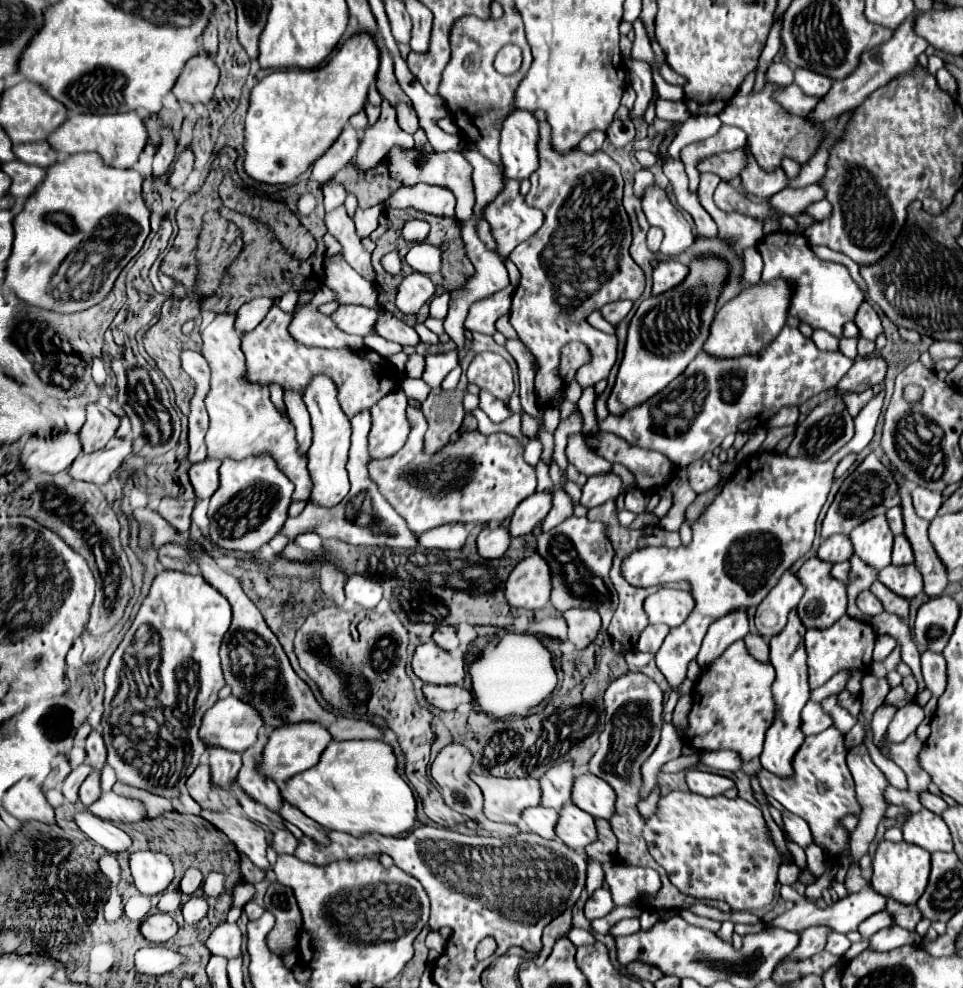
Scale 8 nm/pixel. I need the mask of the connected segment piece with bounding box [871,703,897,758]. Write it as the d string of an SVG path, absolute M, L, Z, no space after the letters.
M882 703L875 711L871 722L871 727L874 732L874 744L886 758L889 758L889 753L882 746L881 741L896 711L897 709L894 706L888 706Z

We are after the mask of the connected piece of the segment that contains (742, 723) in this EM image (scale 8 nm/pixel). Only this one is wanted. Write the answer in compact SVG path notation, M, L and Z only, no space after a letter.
M742 640L730 644L696 682L690 724L684 732L688 742L698 750L732 750L742 762L760 756L764 732L772 722L772 682L774 668L770 662L752 658Z

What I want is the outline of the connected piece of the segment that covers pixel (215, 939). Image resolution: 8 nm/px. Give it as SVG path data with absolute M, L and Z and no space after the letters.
M220 924L206 942L208 950L212 954L224 956L224 958L240 958L242 952L242 932L236 924Z

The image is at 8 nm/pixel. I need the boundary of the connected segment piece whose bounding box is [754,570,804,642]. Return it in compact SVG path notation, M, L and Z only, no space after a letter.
M784 572L776 588L762 600L762 604L756 610L756 628L760 636L770 642L772 636L776 636L788 622L788 614L796 608L804 594L804 586L796 578L794 572Z

